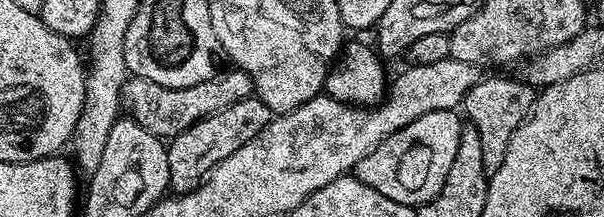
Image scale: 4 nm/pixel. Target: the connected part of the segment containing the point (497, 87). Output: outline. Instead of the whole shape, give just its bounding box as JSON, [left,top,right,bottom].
[462,77,536,175]

